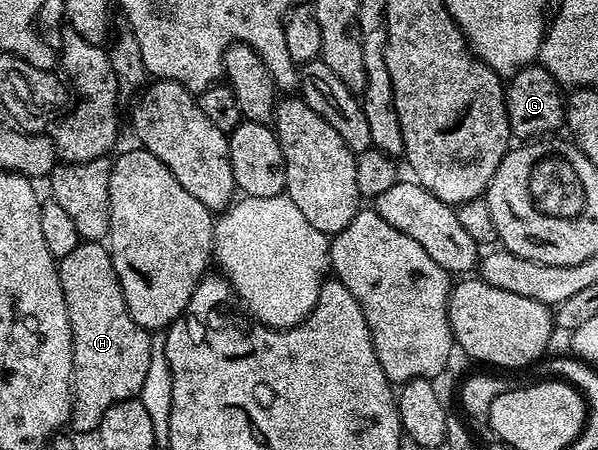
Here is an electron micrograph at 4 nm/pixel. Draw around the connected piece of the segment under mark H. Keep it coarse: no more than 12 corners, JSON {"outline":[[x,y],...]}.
{"outline":[[105,243],[57,266],[74,347],[69,427],[141,397],[152,336]]}

